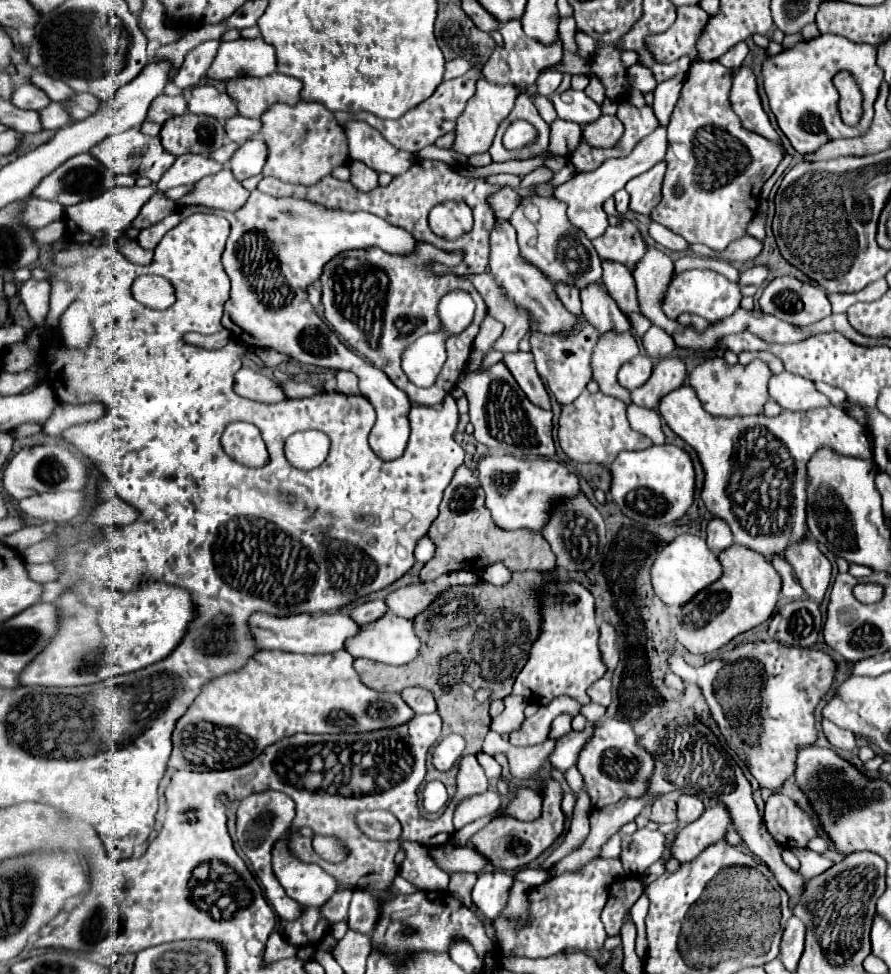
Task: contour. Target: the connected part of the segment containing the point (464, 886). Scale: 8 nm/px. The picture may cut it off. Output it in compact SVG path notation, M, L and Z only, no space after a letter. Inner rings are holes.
M454 872L450 874L450 886L448 886L448 892L460 900L466 908L470 909L475 916L485 924L487 921L486 916L474 906L472 898L470 898L470 890L476 882L476 874L474 872Z

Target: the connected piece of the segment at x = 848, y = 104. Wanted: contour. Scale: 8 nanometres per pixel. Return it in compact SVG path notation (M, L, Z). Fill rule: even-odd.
M840 72L834 78L834 84L840 92L840 114L846 124L856 124L862 116L862 93L858 90L854 78L848 72Z

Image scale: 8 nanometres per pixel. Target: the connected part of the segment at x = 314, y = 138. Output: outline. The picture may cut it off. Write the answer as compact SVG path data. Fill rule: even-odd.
M298 102L294 106L290 104L272 104L264 114L262 114L262 138L268 146L268 160L264 164L262 176L274 176L290 184L316 184L322 176L330 174L334 166L340 166L348 160L348 144L346 144L346 134L342 126L334 120L332 112L326 112L322 104L318 102Z

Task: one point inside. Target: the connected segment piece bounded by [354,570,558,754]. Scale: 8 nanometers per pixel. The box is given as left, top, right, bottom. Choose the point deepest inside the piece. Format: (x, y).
(470, 636)

